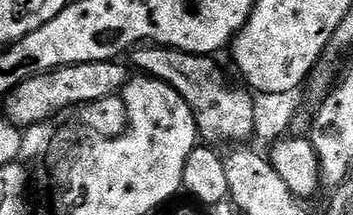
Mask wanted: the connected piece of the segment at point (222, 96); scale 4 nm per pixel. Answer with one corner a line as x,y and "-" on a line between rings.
141,44
131,51
131,65
137,66
139,73
144,76
151,76
162,80
170,88
177,90
182,96
182,100
186,100
186,104
190,104
190,112
194,114
196,121
196,129
199,137
208,144
220,144
216,142
232,142
228,144
240,144
243,138
253,137
254,112
252,108
253,95
247,89
235,90
230,83
223,80
211,57
203,54
187,54
181,50
175,50
169,46
158,46
155,44

